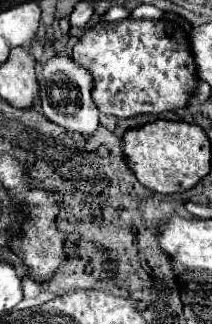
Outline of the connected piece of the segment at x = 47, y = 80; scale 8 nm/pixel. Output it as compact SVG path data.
M53 57L45 63L39 71L39 85L41 85L41 99L39 109L45 113L47 119L61 125L71 133L93 135L99 129L99 109L91 99L91 77L85 69L81 69L69 57Z

